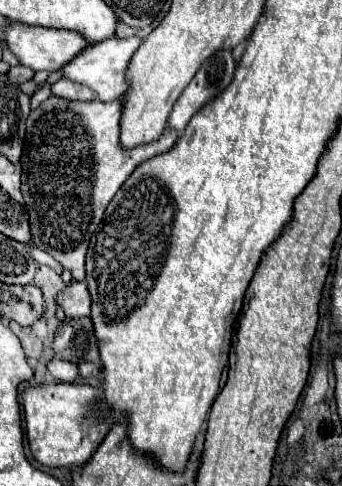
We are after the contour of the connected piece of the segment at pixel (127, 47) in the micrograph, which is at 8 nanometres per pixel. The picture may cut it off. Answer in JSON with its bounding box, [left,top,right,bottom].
[62,37,142,101]

